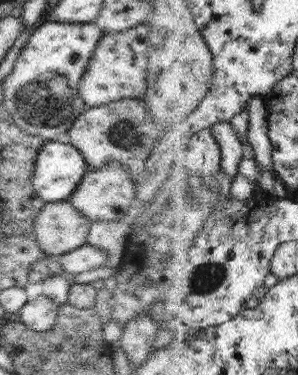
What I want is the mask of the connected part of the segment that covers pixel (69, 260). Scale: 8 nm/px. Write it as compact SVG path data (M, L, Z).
M88 242L74 251L57 257L60 266L71 276L103 267L106 264L106 258L108 258L108 255L102 249L96 249Z

